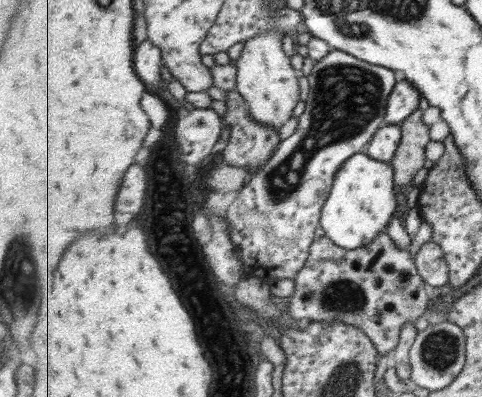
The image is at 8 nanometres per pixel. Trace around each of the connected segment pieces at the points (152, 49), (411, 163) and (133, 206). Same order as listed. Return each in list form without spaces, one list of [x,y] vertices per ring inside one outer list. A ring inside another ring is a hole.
[[[151,40],[135,46],[135,66],[137,74],[147,86],[157,86],[161,82],[161,66],[163,66],[161,48]]]
[[[417,109],[400,125],[403,139],[391,163],[396,168],[396,184],[404,185],[413,182],[415,174],[425,168],[425,150],[431,136],[430,125],[423,122],[423,110]]]
[[[133,165],[129,168],[127,178],[121,184],[119,200],[117,200],[117,210],[119,212],[133,212],[139,214],[145,206],[147,200],[147,190],[149,190],[149,174],[144,166]]]

